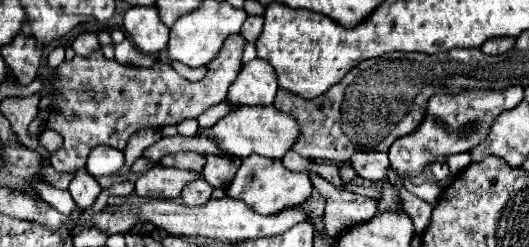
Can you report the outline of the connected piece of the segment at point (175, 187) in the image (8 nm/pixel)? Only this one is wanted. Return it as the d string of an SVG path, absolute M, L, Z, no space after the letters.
M154 166L146 174L142 174L136 182L136 194L142 198L164 198L174 200L182 194L182 188L194 180L202 178L200 172L178 170L178 168L164 168Z

